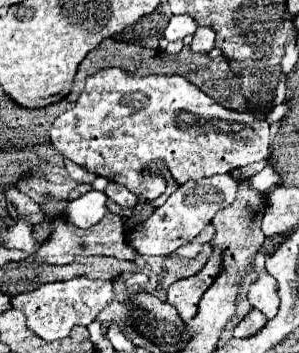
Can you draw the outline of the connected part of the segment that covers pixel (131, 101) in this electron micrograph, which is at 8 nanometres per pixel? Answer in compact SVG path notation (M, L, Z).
M112 67L112 69L102 69L98 71L96 75L88 77L86 79L86 87L82 91L82 95L78 97L76 105L72 109L68 109L66 113L62 113L54 123L52 123L52 129L50 129L50 143L62 153L62 157L66 159L72 159L74 163L82 165L84 169L88 169L90 173L94 175L102 175L106 177L108 181L114 181L114 183L122 183L124 187L128 187L128 191L132 191L134 195L138 197L144 197L144 199L156 199L164 193L166 189L166 179L164 175L154 175L154 173L146 173L146 167L150 167L152 163L156 161L164 161L172 179L176 179L180 185L190 181L190 179L202 179L202 177L212 177L212 175L218 175L218 173L230 173L232 169L238 169L238 167L244 167L244 165L250 165L250 163L256 163L256 161L262 161L268 157L270 153L270 131L268 131L268 123L250 115L250 113L240 113L240 111L232 111L232 109L226 109L218 103L214 103L214 99L210 99L204 91L200 91L194 83L190 83L188 79L184 79L182 75L148 75L148 77L140 77L140 75L134 75L134 73L128 73L120 67Z

